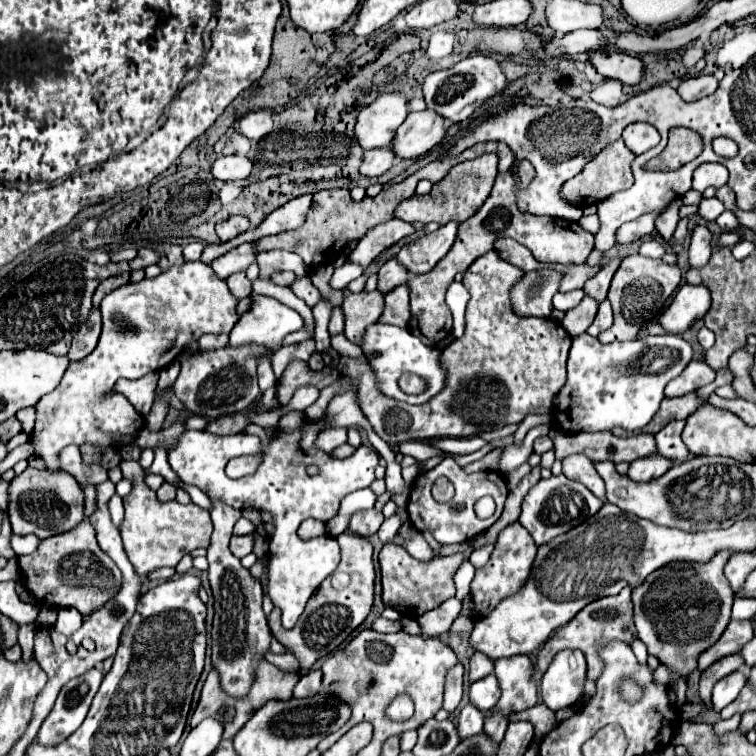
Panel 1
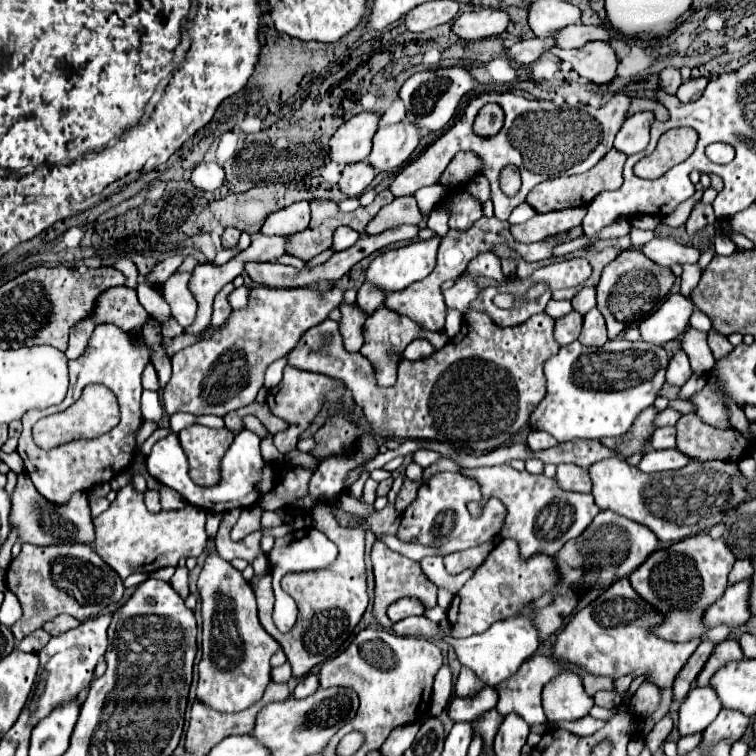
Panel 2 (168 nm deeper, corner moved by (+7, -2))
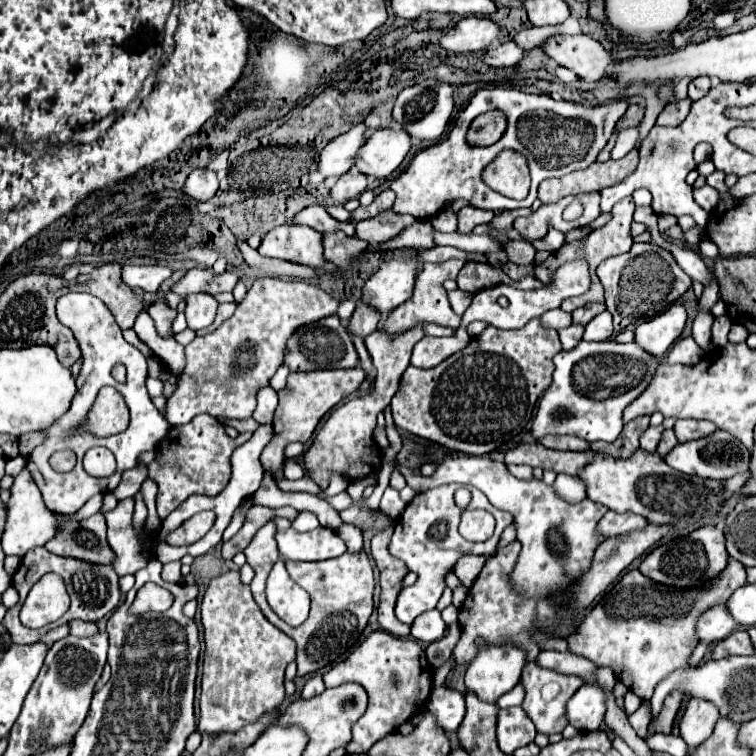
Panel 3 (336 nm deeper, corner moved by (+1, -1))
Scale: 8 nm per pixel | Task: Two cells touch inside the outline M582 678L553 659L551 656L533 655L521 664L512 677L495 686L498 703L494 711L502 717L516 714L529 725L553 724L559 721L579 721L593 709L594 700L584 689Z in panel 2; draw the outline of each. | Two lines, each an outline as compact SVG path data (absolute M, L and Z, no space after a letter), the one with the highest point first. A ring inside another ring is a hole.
M533 655L521 664L517 672L512 677L506 678L500 685L495 686L498 694L498 703L494 711L501 714L502 717L508 714L516 714L522 717L529 725L541 725L547 722L544 709L541 704L541 693L543 686L546 685L551 678L557 676L563 670L562 665L551 656Z
M568 668L543 686L541 704L547 722L579 721L593 709L594 700L584 689L582 678Z

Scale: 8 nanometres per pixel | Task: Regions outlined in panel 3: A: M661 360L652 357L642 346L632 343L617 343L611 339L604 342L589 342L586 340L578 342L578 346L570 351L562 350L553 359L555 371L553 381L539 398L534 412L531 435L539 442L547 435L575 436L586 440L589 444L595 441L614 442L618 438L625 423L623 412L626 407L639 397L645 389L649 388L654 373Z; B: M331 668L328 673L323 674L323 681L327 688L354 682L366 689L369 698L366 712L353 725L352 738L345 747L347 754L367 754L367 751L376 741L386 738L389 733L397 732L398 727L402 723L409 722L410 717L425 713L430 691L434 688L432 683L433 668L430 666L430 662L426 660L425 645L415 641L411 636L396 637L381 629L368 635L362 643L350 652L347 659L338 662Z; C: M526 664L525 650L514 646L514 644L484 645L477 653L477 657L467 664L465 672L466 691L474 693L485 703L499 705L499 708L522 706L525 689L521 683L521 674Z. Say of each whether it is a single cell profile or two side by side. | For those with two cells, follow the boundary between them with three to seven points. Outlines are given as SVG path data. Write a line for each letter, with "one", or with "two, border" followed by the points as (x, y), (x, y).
A: one
B: one
C: two, border (520, 682), (508, 692), (502, 694), (497, 699), (497, 703)

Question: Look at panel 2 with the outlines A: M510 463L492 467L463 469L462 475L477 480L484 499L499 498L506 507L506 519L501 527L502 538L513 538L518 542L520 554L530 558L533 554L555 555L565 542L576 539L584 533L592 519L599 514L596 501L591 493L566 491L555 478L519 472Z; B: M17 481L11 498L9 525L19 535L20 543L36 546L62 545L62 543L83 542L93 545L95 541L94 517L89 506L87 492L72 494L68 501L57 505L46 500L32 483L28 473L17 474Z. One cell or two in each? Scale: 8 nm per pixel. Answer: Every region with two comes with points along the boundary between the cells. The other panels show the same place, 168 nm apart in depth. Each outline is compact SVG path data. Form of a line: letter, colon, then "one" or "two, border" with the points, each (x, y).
A: one
B: one

